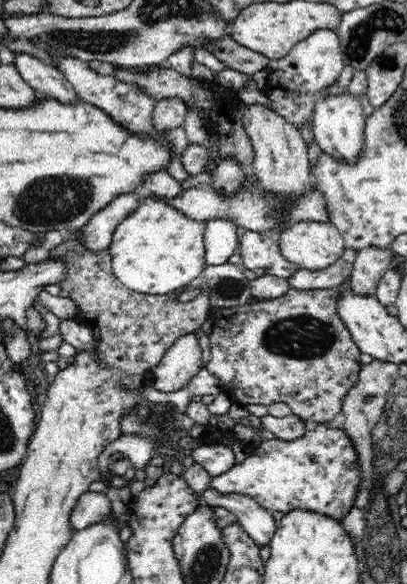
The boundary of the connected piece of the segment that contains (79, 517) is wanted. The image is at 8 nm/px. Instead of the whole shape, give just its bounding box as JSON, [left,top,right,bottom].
[70,491,112,531]

